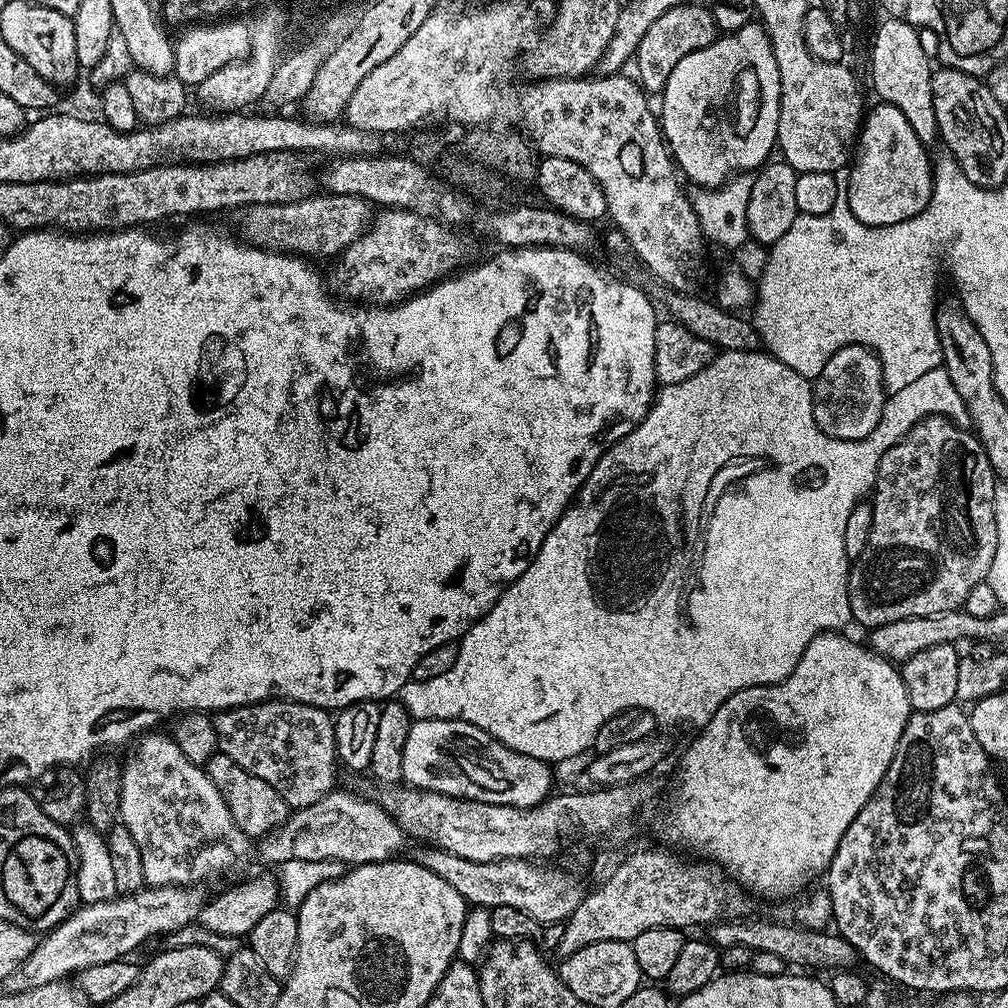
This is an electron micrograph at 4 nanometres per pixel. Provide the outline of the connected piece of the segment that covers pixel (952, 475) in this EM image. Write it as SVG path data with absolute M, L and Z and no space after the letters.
M926 416L909 429L890 450L886 450L880 459L876 471L874 495L871 497L872 525L870 538L865 549L850 564L848 573L848 593L850 594L850 610L855 623L865 624L868 630L878 626L886 626L890 622L898 622L902 618L918 618L930 614L942 614L963 609L967 595L978 583L987 581L990 562L994 562L994 549L998 546L998 526L994 522L994 498L998 487L998 477L992 471L986 450L967 427L961 426L946 416Z

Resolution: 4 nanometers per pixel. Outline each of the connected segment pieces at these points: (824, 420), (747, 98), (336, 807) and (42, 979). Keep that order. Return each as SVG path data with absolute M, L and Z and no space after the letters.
M851 344L826 366L822 366L822 374L817 376L812 390L812 413L814 422L830 438L839 440L861 440L878 426L882 418L886 391L883 384L883 372L880 359L865 344Z
M749 22L736 32L721 35L710 46L686 54L686 58L674 66L674 74L670 74L666 82L662 99L664 105L658 108L658 119L668 151L672 153L677 169L698 183L696 185L715 185L739 173L736 172L739 168L759 169L777 147L780 113L778 62L764 24Z
M333 790L326 794L326 798L318 798L314 806L295 809L283 824L279 824L273 832L259 837L260 856L268 864L281 866L291 859L309 859L318 862L320 859L337 860L345 866L357 864L377 864L383 860L393 859L396 852L406 843L406 837L394 818L375 799L363 800L352 792Z
M148 886L132 896L117 895L115 900L77 907L57 928L51 929L34 951L2 981L3 991L25 992L55 984L86 970L86 966L123 960L128 952L137 951L139 944L146 943L151 936L160 936L163 932L173 934L187 928L199 917L206 903L205 897L200 897L196 891L192 886Z

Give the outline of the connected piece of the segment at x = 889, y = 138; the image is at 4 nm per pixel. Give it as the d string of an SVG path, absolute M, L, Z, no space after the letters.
M887 102L877 105L869 116L867 113L863 117L849 180L850 210L858 222L874 227L904 222L922 211L932 197L934 179L929 149L914 126L906 122L906 114Z

